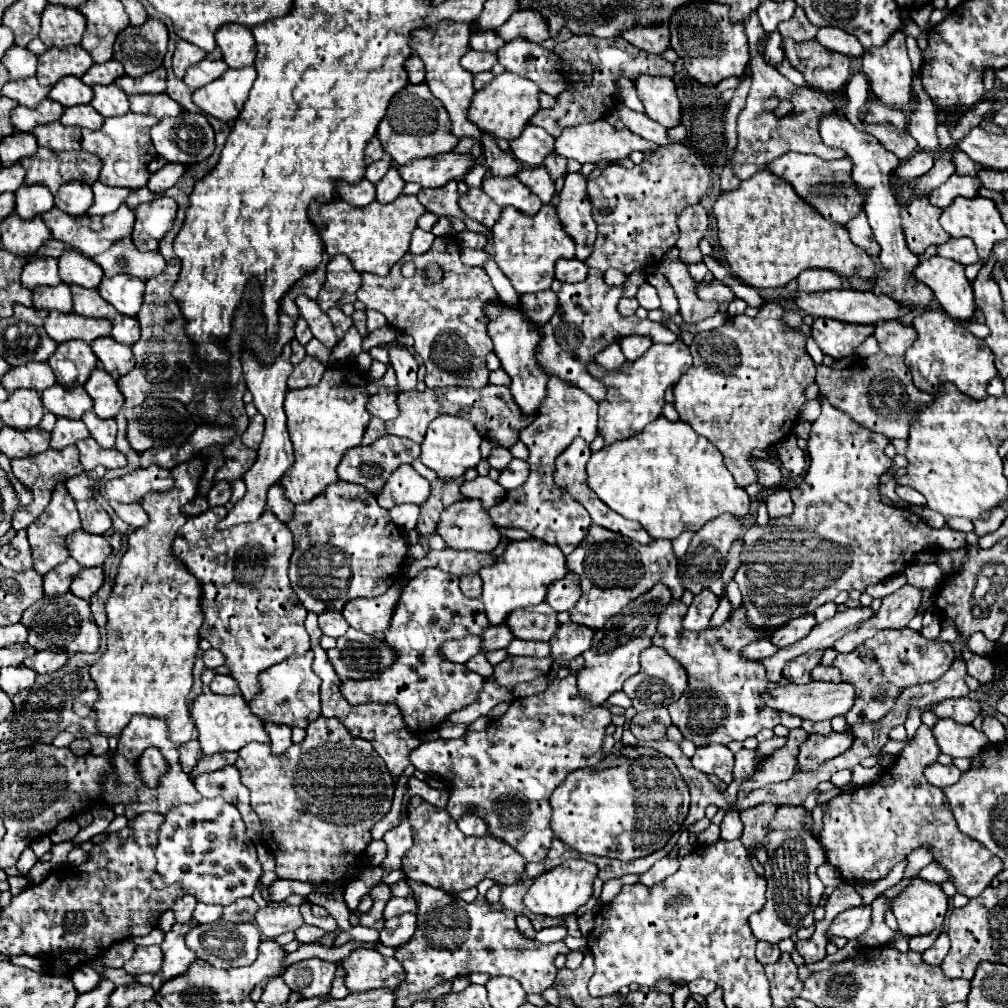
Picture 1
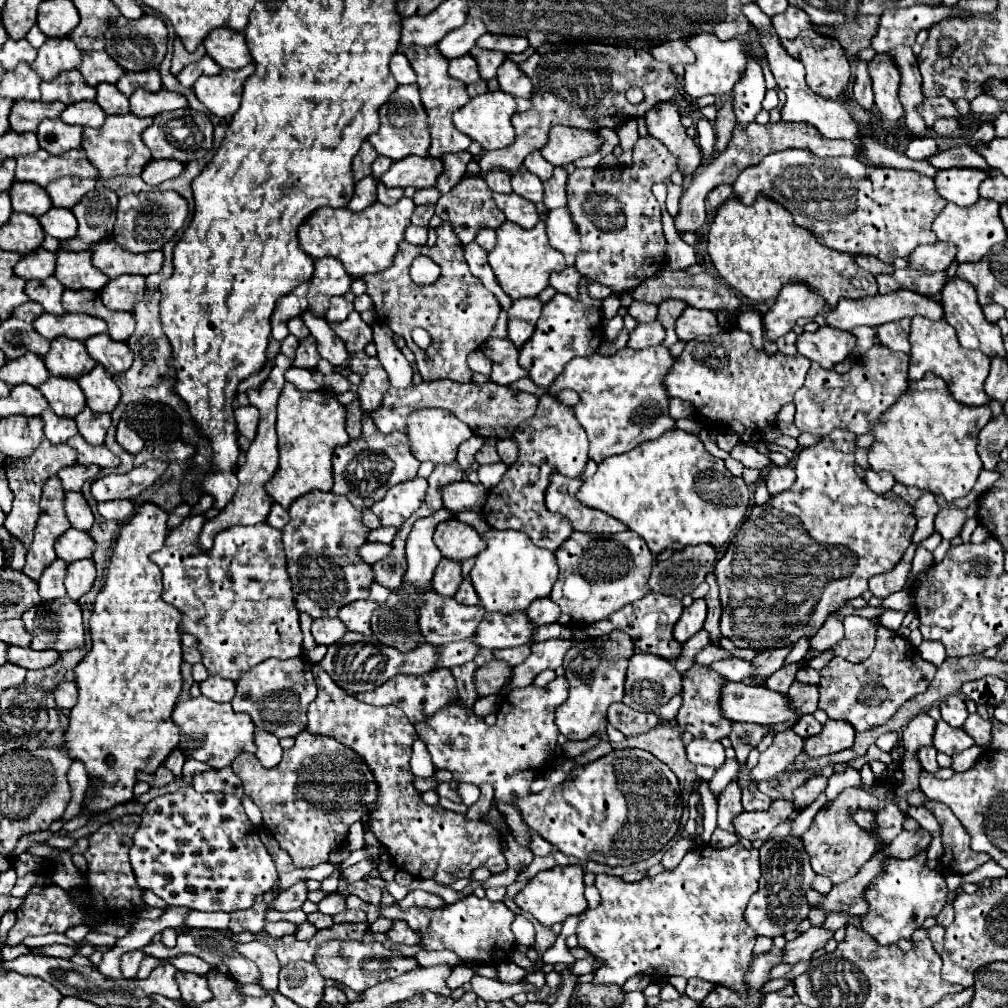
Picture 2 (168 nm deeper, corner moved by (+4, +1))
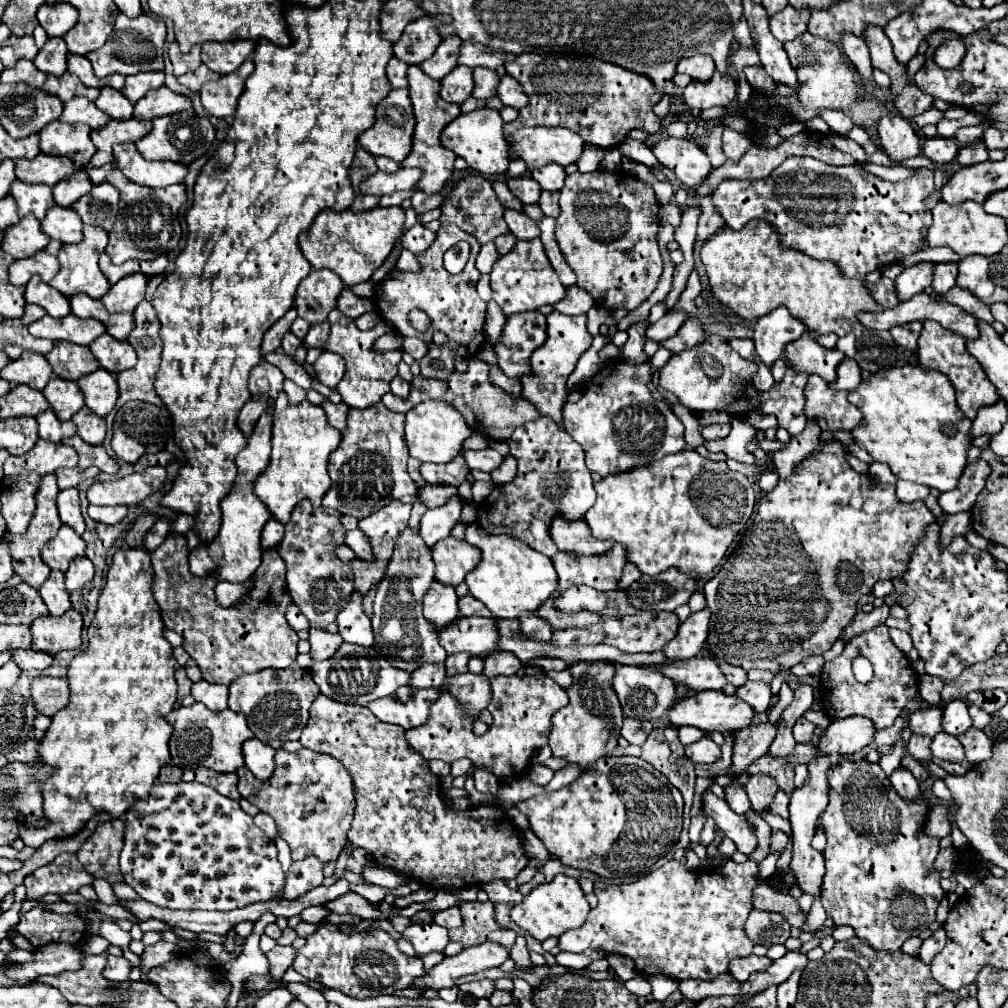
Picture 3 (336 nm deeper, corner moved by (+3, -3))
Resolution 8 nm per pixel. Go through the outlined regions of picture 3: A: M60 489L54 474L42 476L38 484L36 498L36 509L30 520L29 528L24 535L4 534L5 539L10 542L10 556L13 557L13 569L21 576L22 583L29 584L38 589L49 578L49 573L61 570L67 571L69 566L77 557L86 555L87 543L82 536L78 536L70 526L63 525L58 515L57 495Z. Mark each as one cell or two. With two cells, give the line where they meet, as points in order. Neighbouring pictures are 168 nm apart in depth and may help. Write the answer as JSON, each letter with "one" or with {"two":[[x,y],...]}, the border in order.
{"A":{"two":[[64,525],[40,550],[40,558],[52,570]]}}

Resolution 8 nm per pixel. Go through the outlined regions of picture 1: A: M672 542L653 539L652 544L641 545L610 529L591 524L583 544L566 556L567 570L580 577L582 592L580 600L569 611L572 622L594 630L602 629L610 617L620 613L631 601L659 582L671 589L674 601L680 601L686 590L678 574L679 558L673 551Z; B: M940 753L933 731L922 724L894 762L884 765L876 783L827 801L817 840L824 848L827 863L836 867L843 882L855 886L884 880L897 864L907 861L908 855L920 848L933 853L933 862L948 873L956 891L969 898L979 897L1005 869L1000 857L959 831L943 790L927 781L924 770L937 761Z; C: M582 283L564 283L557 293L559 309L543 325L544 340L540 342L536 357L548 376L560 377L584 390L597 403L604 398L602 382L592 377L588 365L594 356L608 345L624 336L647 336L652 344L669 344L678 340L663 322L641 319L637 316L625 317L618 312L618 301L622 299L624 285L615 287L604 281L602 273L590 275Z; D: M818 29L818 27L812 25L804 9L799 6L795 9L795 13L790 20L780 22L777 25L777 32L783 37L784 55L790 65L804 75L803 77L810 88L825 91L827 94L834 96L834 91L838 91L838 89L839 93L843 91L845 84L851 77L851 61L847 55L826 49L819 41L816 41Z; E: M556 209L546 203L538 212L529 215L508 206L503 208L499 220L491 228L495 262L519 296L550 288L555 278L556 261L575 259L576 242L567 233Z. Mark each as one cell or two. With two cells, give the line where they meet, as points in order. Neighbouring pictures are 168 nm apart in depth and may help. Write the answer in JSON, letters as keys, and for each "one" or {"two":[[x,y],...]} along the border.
{"A":"one","B":"one","C":"one","D":{"two":[[783,38],[788,37],[797,41],[815,38]]},"E":"one"}

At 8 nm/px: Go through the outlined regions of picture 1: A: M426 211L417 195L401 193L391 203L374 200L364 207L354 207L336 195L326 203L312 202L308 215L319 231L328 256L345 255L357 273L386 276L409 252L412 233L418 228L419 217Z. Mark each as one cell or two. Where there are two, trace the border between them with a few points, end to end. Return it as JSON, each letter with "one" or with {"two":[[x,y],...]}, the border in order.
{"A":"one"}

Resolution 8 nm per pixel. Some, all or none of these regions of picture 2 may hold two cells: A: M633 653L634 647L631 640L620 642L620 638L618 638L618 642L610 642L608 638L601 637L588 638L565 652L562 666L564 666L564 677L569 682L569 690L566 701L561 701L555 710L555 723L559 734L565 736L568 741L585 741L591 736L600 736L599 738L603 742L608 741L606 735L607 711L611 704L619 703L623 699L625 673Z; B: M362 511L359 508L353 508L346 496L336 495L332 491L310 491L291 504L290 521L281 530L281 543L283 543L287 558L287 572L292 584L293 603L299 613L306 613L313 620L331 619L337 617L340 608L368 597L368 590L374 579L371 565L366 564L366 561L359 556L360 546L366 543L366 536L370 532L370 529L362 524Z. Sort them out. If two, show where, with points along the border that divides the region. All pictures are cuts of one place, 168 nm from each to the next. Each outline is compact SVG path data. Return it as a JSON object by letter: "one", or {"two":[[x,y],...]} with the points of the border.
{"A":"one","B":"one"}

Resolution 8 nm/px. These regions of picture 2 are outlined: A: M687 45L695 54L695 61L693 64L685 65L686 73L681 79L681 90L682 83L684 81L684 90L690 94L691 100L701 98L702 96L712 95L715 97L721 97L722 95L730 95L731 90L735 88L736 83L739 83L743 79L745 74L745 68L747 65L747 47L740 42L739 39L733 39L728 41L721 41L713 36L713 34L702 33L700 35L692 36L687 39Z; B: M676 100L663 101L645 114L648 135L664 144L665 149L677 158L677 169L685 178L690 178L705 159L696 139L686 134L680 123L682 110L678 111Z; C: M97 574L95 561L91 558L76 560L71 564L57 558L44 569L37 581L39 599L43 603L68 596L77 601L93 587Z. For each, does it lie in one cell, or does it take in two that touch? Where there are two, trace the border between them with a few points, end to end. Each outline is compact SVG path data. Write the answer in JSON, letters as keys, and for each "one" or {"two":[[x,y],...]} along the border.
{"A":"one","B":"one","C":{"two":[[67,564],[63,578],[64,590],[67,595]]}}

